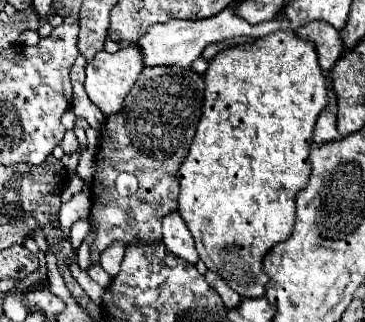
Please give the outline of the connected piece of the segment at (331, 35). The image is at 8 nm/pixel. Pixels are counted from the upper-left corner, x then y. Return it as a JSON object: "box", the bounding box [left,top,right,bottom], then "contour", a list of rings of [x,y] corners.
{"box":[295,21,343,71],"contour":[[[313,21],[309,25],[303,25],[301,29],[295,31],[295,35],[315,43],[319,67],[323,71],[331,71],[335,61],[343,55],[343,45],[337,29],[333,29],[331,25],[325,25],[325,21],[319,21],[319,23]]]}

